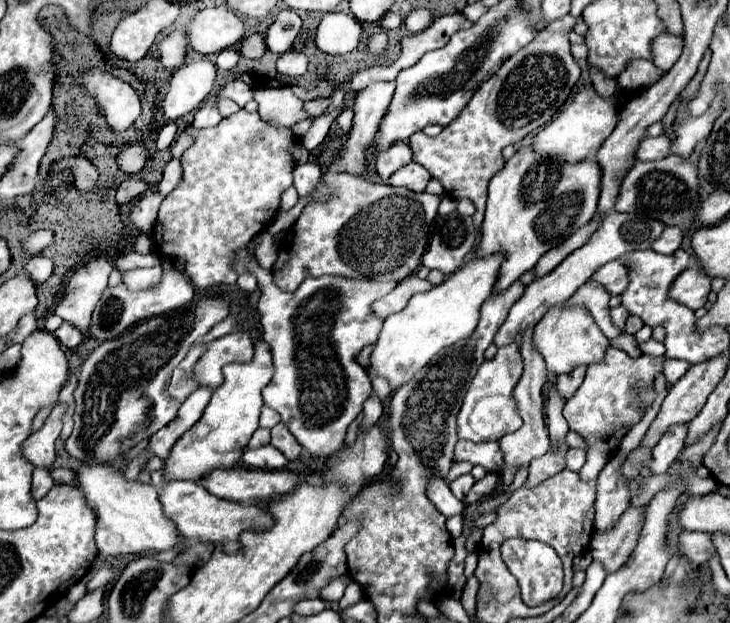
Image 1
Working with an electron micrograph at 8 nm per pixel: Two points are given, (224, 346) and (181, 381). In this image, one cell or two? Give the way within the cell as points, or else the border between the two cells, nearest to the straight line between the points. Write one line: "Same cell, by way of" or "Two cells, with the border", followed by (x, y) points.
Two cells, with the border (198, 388), (198, 384), (196, 384), (192, 374), (192, 368), (194, 368), (199, 357), (202, 357), (206, 346)

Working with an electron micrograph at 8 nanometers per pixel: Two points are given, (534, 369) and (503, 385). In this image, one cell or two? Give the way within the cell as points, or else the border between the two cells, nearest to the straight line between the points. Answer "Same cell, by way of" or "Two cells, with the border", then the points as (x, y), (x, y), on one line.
Two cells, with the border (499, 442), (507, 433), (513, 433), (522, 425), (518, 404), (513, 397), (513, 389), (517, 386), (524, 369), (520, 348)

